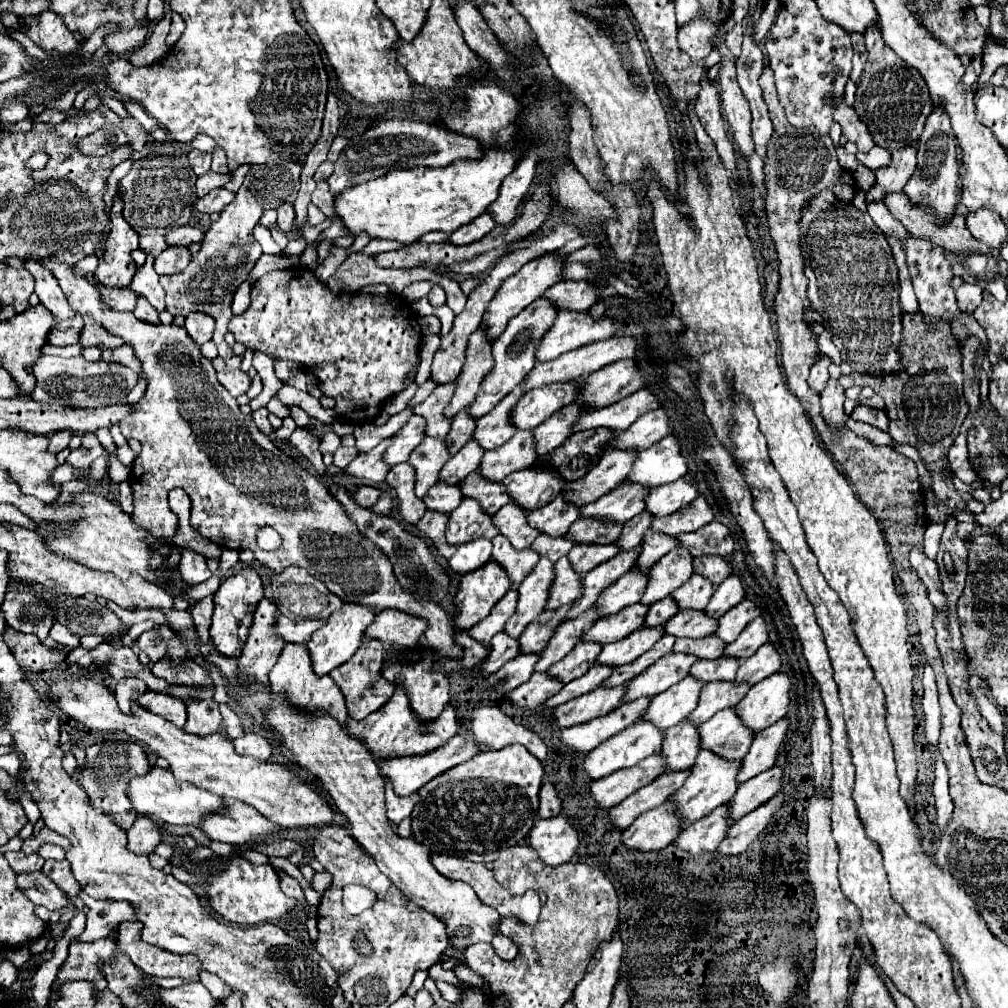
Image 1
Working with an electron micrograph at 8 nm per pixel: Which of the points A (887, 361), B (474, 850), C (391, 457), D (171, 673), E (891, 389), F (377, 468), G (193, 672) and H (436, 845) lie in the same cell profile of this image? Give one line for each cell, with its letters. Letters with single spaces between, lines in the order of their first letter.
A
B H
C
D G
E
F

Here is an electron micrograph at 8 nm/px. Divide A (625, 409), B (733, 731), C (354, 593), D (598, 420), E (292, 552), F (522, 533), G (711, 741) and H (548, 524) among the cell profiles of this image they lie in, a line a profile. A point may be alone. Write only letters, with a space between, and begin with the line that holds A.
A D
B G
C E
F
H

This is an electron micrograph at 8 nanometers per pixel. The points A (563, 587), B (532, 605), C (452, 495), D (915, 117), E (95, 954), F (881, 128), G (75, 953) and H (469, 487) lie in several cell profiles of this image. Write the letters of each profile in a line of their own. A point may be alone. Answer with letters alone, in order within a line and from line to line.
A
B
C
D F
E G
H

